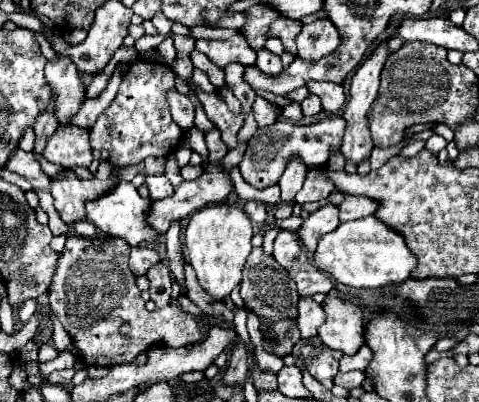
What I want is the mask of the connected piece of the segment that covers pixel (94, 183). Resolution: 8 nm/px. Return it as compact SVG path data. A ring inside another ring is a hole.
M64 170L52 178L50 194L54 196L54 206L60 212L62 220L72 226L74 222L86 220L86 202L108 194L118 186L118 182L118 178L80 180L72 170Z

